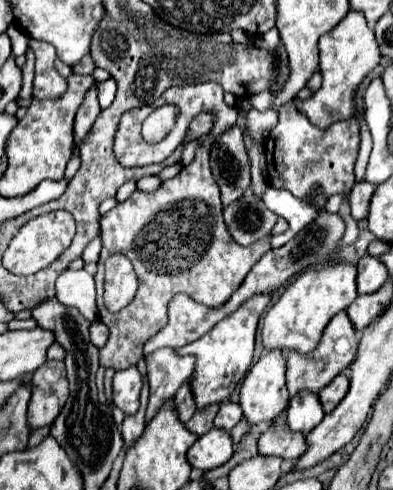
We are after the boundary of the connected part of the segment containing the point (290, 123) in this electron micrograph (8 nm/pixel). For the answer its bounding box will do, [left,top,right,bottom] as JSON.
[265,102,361,198]

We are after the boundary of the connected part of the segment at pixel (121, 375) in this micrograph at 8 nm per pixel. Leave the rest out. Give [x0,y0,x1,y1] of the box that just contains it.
[113,366,143,414]

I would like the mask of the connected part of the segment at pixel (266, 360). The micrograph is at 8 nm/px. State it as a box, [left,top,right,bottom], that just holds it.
[241,350,289,426]

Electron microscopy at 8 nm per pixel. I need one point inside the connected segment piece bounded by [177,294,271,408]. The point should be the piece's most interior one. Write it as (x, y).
(224, 354)

